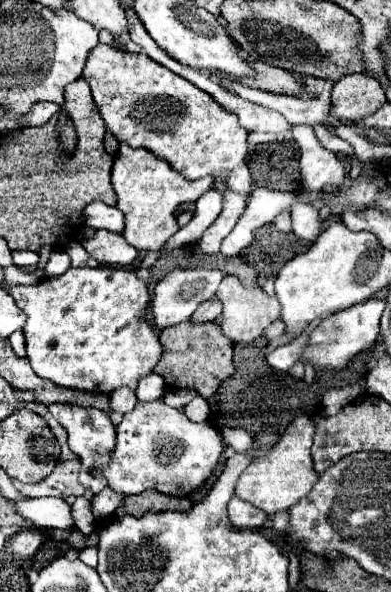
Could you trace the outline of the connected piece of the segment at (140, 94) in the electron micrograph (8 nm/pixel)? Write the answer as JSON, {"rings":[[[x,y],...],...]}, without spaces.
{"rings":[[[98,45],[90,51],[82,79],[90,85],[106,131],[120,143],[152,151],[190,181],[210,175],[214,181],[226,183],[230,191],[250,195],[252,179],[246,167],[248,131],[238,125],[234,113],[224,111],[206,91],[144,53],[122,51],[112,45]]]}

